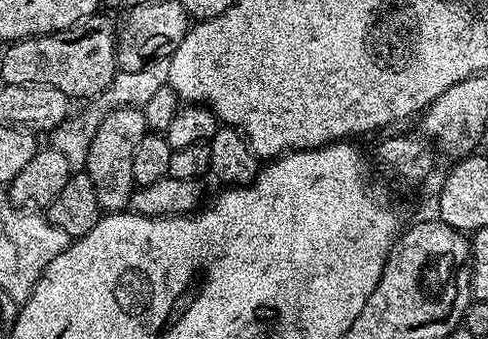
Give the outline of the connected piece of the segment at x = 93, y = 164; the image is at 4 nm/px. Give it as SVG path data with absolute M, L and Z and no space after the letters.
M115 108L113 112L105 114L98 130L94 130L83 171L87 172L90 182L94 184L94 194L98 194L98 202L105 213L122 212L131 205L134 150L148 133L144 113L138 108Z

